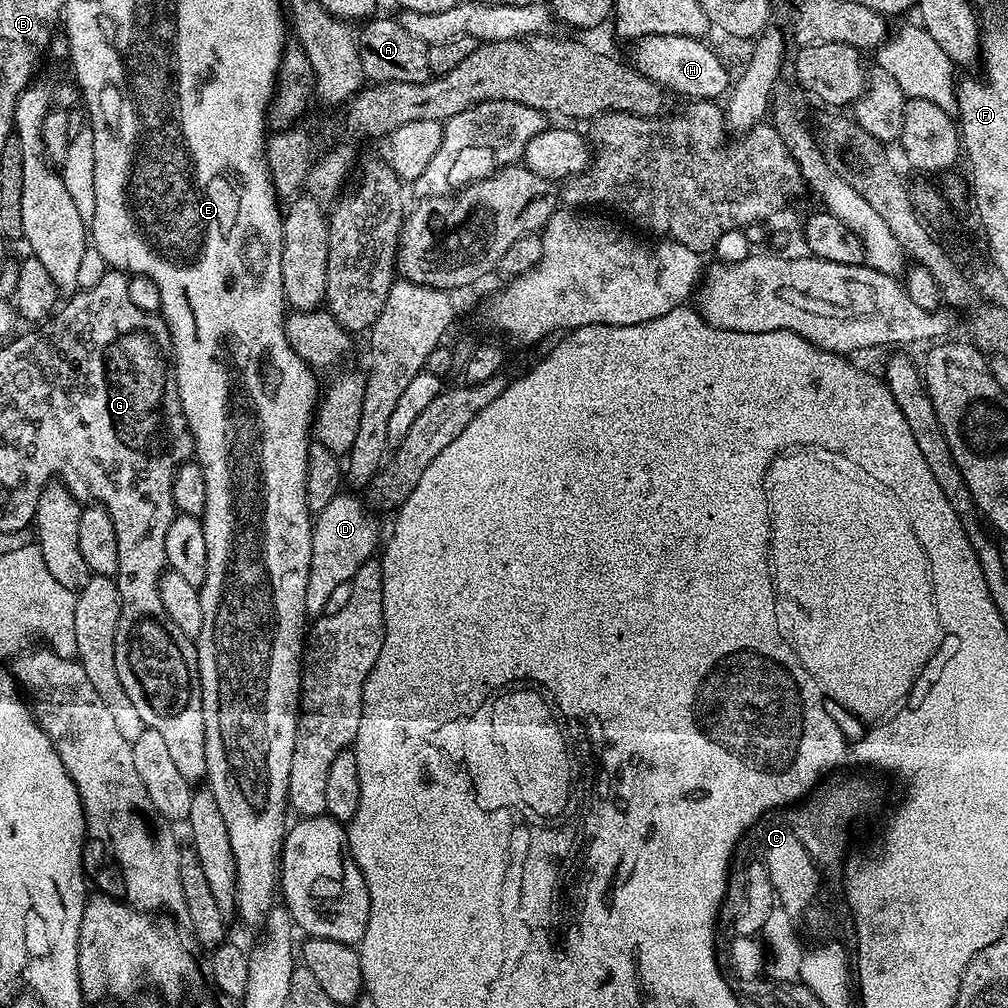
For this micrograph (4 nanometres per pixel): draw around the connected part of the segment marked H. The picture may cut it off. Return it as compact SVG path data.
M643 36L634 44L634 67L647 80L663 86L669 93L677 92L680 96L688 96L684 98L689 101L719 101L730 88L728 68L716 57L715 50L704 43L708 42L695 36Z

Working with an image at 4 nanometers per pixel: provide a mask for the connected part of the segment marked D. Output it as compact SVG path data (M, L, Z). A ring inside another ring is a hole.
M341 494L330 502L330 506L315 513L310 578L306 582L306 613L309 617L319 617L326 606L326 598L330 598L330 593L337 586L352 581L356 571L377 555L382 532L380 536L380 528L376 525L375 518L371 516L373 513L369 511L361 497L360 500L356 496Z

